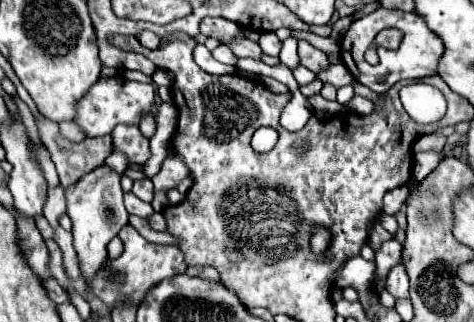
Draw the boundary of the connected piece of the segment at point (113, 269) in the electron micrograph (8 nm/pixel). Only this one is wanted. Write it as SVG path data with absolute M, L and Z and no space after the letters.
M123 226L119 232L119 238L123 240L123 246L125 246L123 254L117 260L109 260L107 268L101 270L99 276L95 276L87 284L89 292L97 294L101 300L111 300L111 306L123 304L123 302L139 304L151 286L175 274L183 274L187 270L185 256L179 248L151 244L133 226Z

